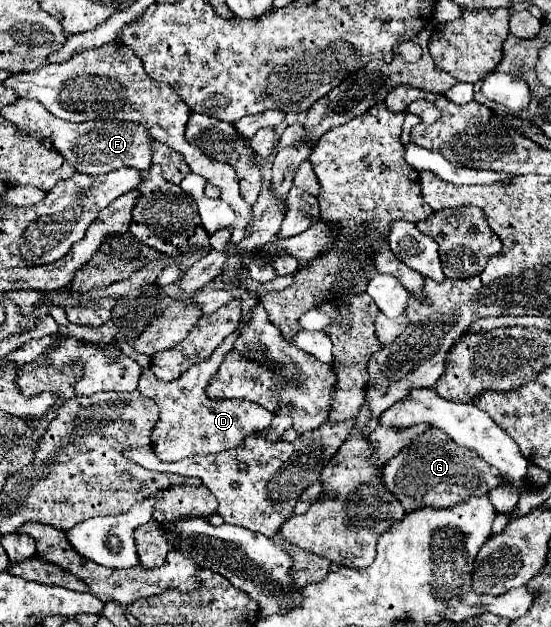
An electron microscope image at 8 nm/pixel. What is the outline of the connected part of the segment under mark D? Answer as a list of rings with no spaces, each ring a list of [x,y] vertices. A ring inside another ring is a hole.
[[[240,329],[228,335],[206,361],[192,365],[188,371],[184,371],[178,379],[170,383],[156,379],[150,367],[142,369],[138,391],[154,399],[154,403],[160,407],[160,417],[152,431],[152,447],[160,461],[178,461],[198,453],[220,453],[226,449],[234,449],[250,433],[262,433],[272,427],[274,413],[264,409],[262,405],[254,401],[242,401],[242,399],[210,401],[210,397],[206,397],[204,393],[206,381],[210,381],[210,377],[218,371],[218,365],[222,363],[224,355],[232,349],[238,333]],[[194,407],[202,407],[202,409],[194,409]]]

